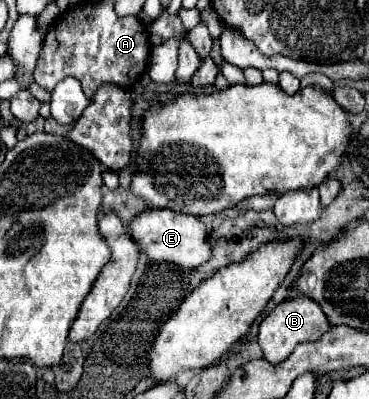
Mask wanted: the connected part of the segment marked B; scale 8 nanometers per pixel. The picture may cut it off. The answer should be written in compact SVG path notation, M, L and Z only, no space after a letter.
M295 295L283 303L279 303L259 325L259 337L257 337L257 343L263 351L263 357L277 365L281 361L285 361L293 349L299 345L299 343L305 343L305 341L317 341L321 339L321 335L329 329L329 321L323 313L323 309L319 307L317 301L305 297L305 295Z

